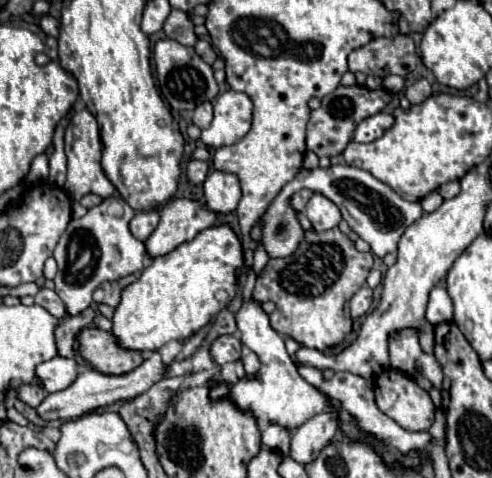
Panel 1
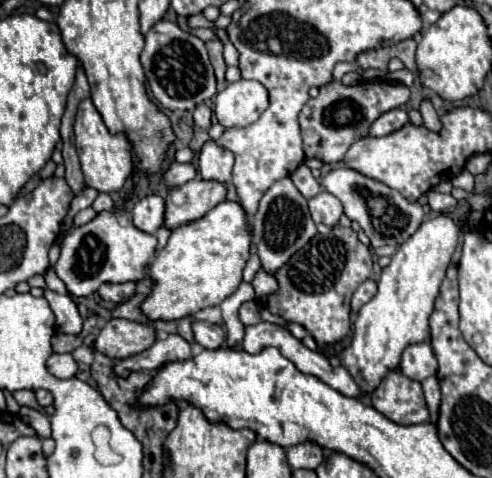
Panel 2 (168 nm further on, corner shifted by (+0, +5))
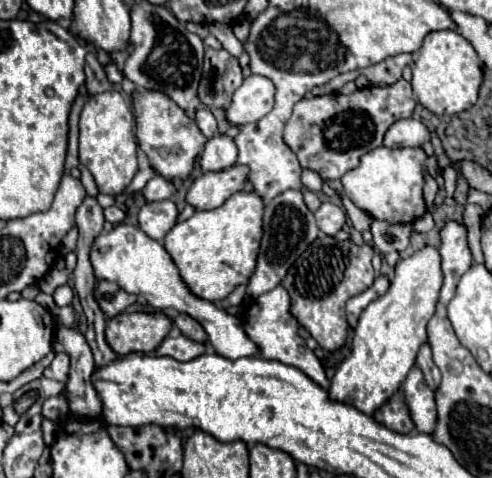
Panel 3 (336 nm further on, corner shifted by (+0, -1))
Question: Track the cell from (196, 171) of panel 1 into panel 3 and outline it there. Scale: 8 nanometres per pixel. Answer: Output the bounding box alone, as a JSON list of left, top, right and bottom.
[142,175,176,201]

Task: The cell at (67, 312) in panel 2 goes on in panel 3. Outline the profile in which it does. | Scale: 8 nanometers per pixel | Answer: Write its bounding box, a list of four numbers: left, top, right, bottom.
[52,327,102,419]

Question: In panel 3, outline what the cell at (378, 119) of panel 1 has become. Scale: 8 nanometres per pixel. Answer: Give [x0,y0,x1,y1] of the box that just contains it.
[384,119,430,147]

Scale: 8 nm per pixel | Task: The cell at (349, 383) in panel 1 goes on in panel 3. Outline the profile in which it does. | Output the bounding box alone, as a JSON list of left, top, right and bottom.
[244,285,330,389]

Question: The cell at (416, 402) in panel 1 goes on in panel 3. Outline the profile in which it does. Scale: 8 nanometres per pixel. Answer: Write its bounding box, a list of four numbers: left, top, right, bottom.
[374,391,414,433]

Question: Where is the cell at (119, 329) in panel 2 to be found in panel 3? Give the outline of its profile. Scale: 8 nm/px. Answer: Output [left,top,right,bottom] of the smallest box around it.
[106,311,172,355]

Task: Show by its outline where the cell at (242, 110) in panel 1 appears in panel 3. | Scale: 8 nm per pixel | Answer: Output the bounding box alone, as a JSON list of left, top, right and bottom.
[226,75,274,127]

